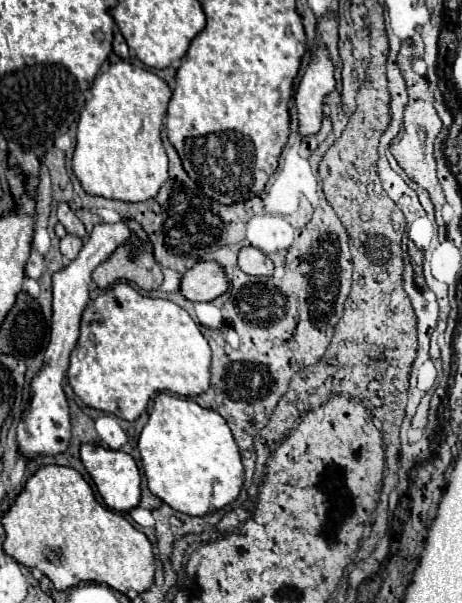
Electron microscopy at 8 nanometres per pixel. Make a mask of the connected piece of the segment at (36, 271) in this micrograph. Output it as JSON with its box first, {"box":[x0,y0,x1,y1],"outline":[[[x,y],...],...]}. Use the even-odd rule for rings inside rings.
{"box":[25,248,45,280],"outline":[[[31,248],[31,256],[29,256],[27,264],[25,264],[25,274],[27,274],[29,278],[39,280],[43,272],[45,272],[45,262],[43,262],[43,256],[41,256],[35,248]]]}

